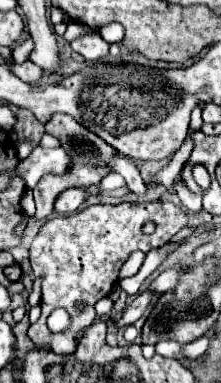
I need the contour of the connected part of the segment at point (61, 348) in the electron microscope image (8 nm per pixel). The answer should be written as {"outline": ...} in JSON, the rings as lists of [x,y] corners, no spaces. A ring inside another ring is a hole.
{"outline":[[[154,200],[154,202],[122,202],[116,206],[108,206],[108,204],[100,204],[100,206],[88,206],[78,214],[72,216],[62,216],[62,218],[54,218],[50,222],[46,222],[40,230],[40,234],[36,236],[34,244],[32,244],[32,270],[36,276],[42,276],[42,316],[36,324],[30,324],[28,328],[28,336],[30,340],[38,346],[38,348],[50,348],[56,354],[72,354],[76,350],[76,334],[88,326],[94,324],[96,320],[96,312],[94,312],[94,304],[108,296],[118,280],[118,270],[122,268],[122,264],[128,260],[128,256],[134,250],[142,250],[142,252],[150,252],[154,248],[160,248],[164,244],[170,242],[170,238],[180,232],[184,226],[188,226],[188,216],[182,208],[174,206],[172,202],[164,202],[164,200]],[[146,222],[154,222],[156,230],[152,234],[144,234],[142,226]],[[82,300],[86,304],[84,312],[76,312],[74,304]],[[56,308],[64,308],[70,314],[70,326],[66,332],[48,332],[46,326],[46,318],[50,316],[52,310]]]}

